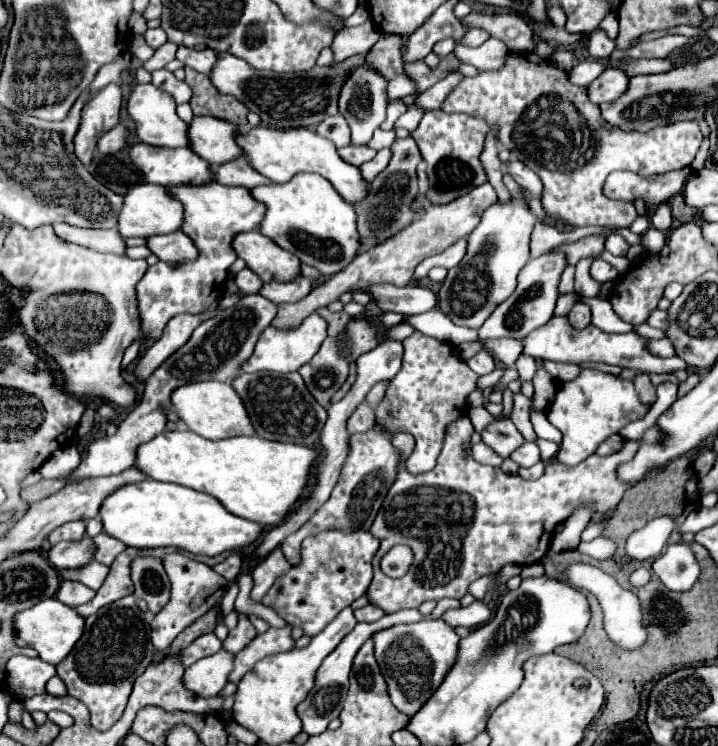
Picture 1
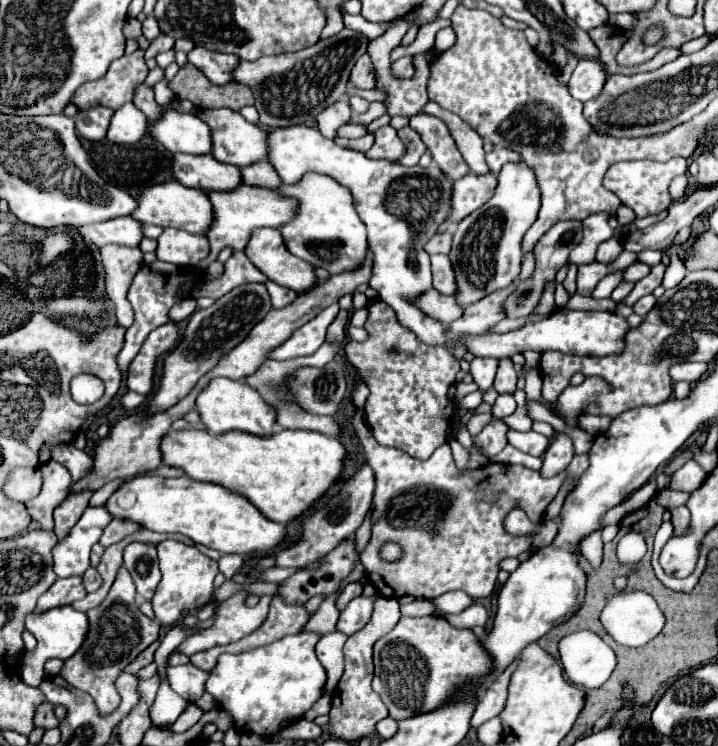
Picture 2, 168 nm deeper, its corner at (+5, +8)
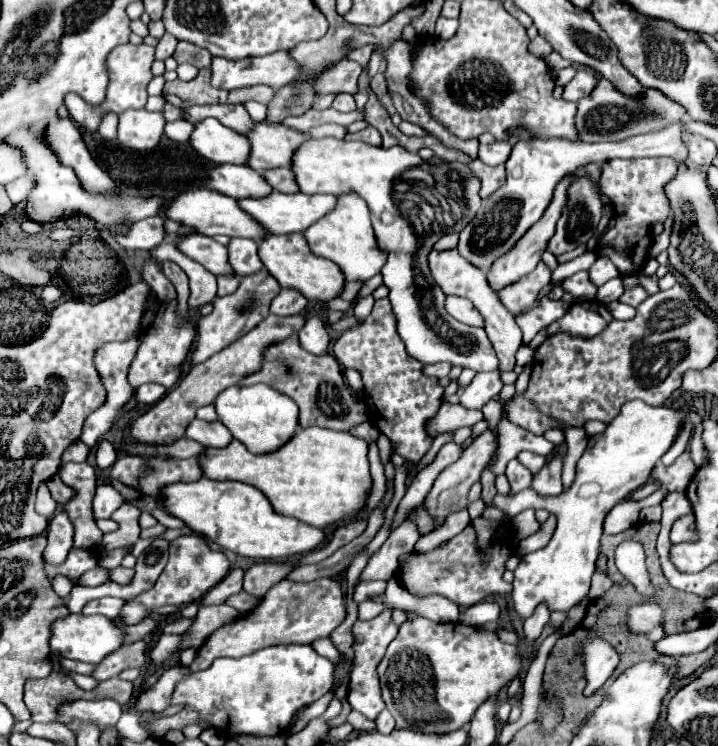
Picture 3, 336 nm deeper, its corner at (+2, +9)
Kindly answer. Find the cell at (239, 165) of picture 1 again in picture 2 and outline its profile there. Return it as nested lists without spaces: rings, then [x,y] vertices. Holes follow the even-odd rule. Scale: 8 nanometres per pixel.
[[[267,159],[255,161],[253,165],[247,167],[239,167],[243,183],[247,185],[257,185],[257,187],[269,187],[269,189],[277,189],[281,185],[279,175],[275,173],[275,169],[269,165]]]

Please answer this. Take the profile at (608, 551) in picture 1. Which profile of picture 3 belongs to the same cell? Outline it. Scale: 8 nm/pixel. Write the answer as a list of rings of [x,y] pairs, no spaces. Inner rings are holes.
[[[658,490],[658,492],[654,492],[652,496],[648,496],[644,500],[632,500],[632,498],[622,500],[620,504],[616,504],[608,512],[608,516],[604,520],[604,534],[620,534],[620,532],[632,528],[638,522],[638,512],[646,506],[660,504],[662,498],[664,498],[664,494]]]

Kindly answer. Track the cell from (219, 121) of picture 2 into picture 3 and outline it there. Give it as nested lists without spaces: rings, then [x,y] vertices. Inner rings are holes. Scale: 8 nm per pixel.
[[[258,124],[248,134],[248,140],[252,146],[248,166],[262,174],[270,168],[292,166],[292,156],[308,140],[308,134],[284,126]]]

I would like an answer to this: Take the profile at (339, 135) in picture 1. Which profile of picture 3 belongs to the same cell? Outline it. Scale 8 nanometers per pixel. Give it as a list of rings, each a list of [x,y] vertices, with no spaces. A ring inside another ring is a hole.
[[[338,94],[338,96],[334,98],[334,104],[332,104],[332,108],[340,110],[340,112],[352,112],[352,110],[356,110],[354,96],[350,96],[350,94]]]

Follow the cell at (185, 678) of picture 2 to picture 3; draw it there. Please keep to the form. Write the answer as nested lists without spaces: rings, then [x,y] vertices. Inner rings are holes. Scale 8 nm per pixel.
[[[180,664],[166,670],[148,690],[140,692],[134,708],[138,712],[162,712],[170,704],[170,696],[172,696],[176,682],[180,682],[180,678],[184,678],[184,674],[188,674],[188,672],[190,670]]]

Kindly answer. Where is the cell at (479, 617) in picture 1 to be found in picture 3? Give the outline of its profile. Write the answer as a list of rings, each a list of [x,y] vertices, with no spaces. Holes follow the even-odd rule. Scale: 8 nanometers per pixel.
[[[478,602],[460,614],[460,622],[466,626],[480,626],[484,622],[496,620],[498,616],[500,616],[500,606],[496,602]]]

